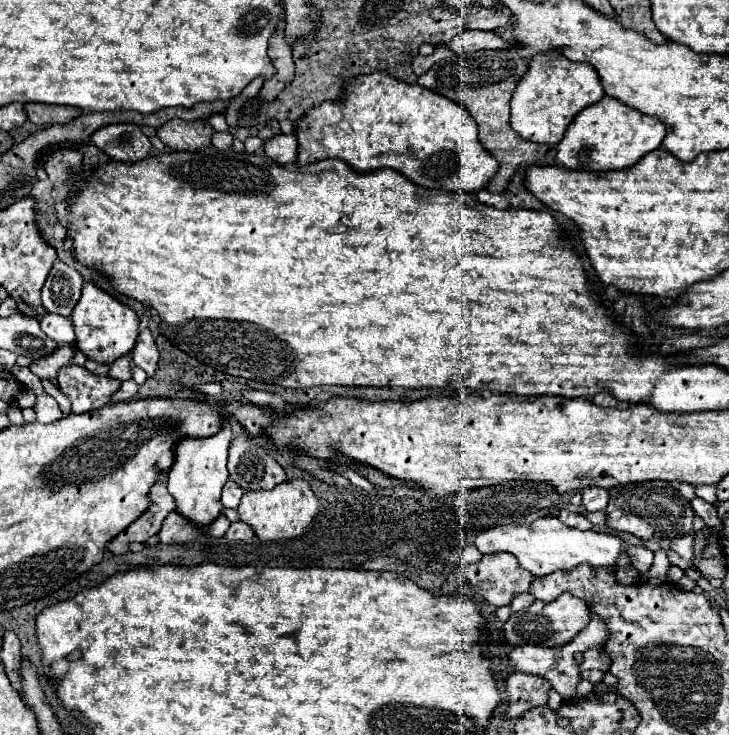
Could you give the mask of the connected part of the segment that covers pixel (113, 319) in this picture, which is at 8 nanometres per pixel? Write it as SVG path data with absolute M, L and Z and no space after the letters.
M88 281L82 287L80 301L72 311L72 323L76 331L76 347L88 355L88 359L100 363L112 363L124 353L130 353L138 337L138 315L132 307L120 303L110 293L102 291L96 283Z

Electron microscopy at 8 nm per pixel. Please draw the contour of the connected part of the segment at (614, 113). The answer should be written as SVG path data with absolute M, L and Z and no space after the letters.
M602 97L598 103L586 107L568 125L562 141L556 145L556 159L568 169L580 171L616 171L628 169L640 157L660 147L666 127L648 115L624 105L614 97Z

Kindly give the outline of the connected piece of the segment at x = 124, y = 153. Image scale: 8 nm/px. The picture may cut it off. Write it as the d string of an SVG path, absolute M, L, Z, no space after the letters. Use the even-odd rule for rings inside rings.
M106 125L100 127L90 141L94 145L98 145L98 149L102 149L112 161L120 161L120 163L134 163L144 159L150 149L152 143L150 139L142 133L142 129L138 125ZM134 139L142 143L142 147L136 151L134 149Z

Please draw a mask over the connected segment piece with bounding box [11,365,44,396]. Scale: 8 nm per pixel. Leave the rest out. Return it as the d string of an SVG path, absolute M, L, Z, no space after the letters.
M15 365L12 368L11 373L16 377L16 379L24 384L26 388L32 390L36 396L44 393L41 380L30 371L29 367L20 367Z

